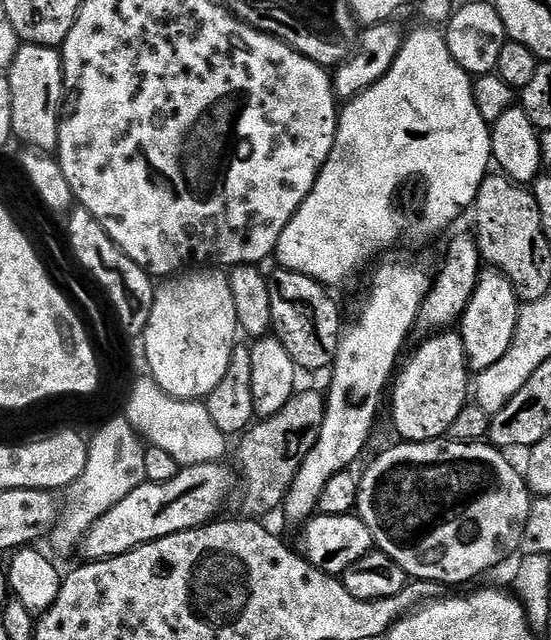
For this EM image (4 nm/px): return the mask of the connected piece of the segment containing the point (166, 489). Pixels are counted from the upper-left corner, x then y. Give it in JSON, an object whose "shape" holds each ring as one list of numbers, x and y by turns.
{"shape":[[223,461,193,464,180,469,177,477,173,477,173,481,165,481,164,483,143,482,137,489,133,489,133,493,129,493,129,497,117,501,117,505,113,505,113,509,109,509,109,513,101,516,87,530,87,535,81,544,81,552,83,551,84,555,82,558,87,561,112,559,121,553,129,553,135,547,157,541,161,537,169,537,173,533,181,533,194,527,204,527,205,524,212,522,218,516,215,514,222,509,223,502,230,497,231,490,234,487,236,490,237,487,236,476,235,479,231,476,231,471,225,464,226,462]]}

